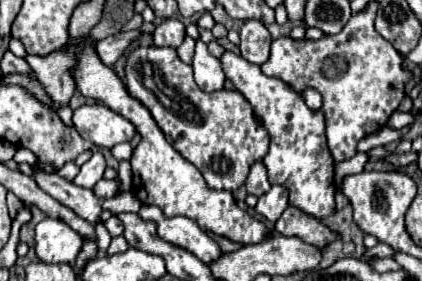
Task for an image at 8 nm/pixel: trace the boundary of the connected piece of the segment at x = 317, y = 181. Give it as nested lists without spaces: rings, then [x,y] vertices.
[[[226,50],[220,58],[222,62],[222,70],[226,74],[226,78],[232,80],[232,84],[242,92],[242,96],[252,104],[254,112],[262,118],[268,134],[270,134],[270,150],[264,156],[264,166],[268,170],[268,180],[270,184],[282,184],[288,188],[290,192],[290,204],[300,208],[306,214],[312,214],[314,218],[324,218],[328,214],[334,212],[334,158],[330,156],[328,144],[326,144],[326,134],[324,134],[324,120],[322,120],[322,112],[312,112],[304,100],[282,80],[278,78],[270,78],[264,76],[260,72],[260,68],[248,60],[244,60],[242,56]]]

